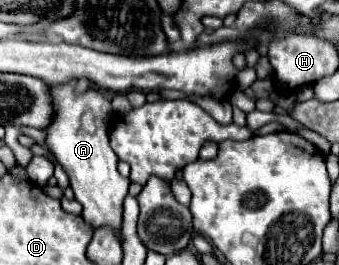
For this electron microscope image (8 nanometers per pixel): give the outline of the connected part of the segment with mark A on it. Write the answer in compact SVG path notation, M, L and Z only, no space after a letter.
M74 82L54 86L52 98L56 100L56 116L54 122L46 128L46 142L50 152L56 156L56 160L64 166L70 186L74 190L74 196L82 204L82 218L92 226L92 230L108 226L120 242L124 242L122 236L122 214L124 214L124 198L128 194L130 180L122 178L116 170L118 156L110 148L108 140L108 120L112 114L110 102L96 90L86 90L82 94L74 92Z

